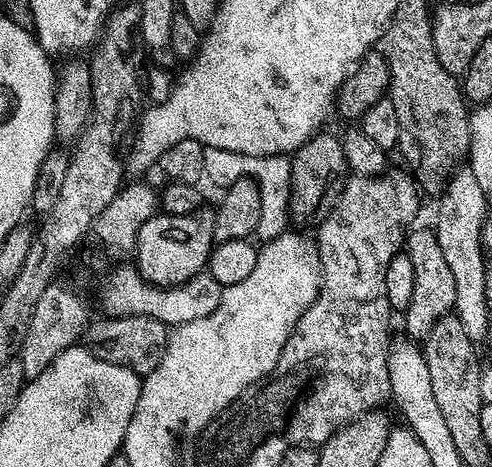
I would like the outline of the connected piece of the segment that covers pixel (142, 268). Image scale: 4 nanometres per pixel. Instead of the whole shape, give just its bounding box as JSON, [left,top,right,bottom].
[134,208,214,288]

